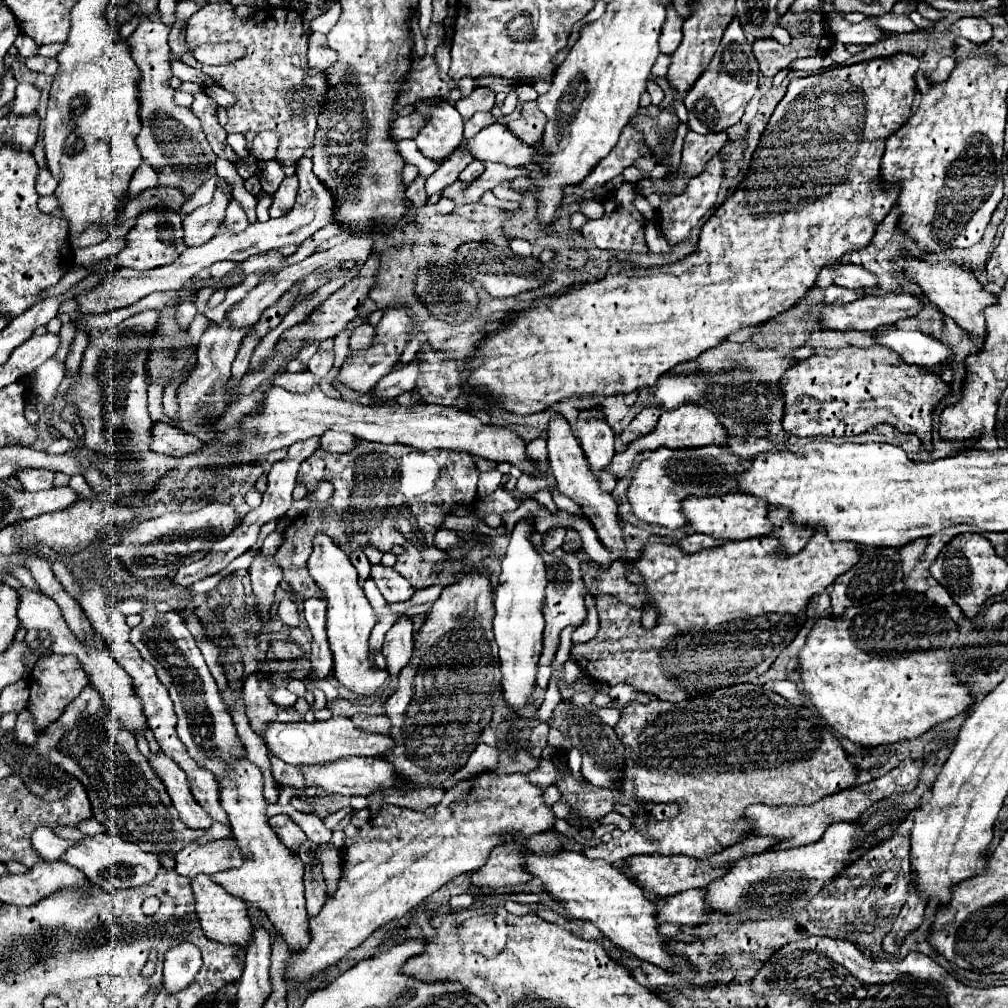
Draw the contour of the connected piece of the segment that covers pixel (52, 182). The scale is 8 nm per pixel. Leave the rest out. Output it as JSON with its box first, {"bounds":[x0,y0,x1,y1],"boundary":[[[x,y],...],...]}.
{"bounds":[36,169,56,195],"boundary":[[[42,169],[38,173],[38,179],[36,179],[36,191],[38,195],[52,195],[56,189],[56,179],[50,175],[48,169]]]}

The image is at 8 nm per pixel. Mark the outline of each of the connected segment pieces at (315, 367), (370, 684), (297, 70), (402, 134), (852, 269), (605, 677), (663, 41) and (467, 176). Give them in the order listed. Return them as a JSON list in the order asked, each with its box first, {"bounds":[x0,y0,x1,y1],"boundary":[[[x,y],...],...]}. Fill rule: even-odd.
[{"bounds":[308,351,334,380],"boundary":[[[320,351],[310,359],[308,370],[314,375],[315,380],[320,380],[331,370],[334,363],[334,351]]]},{"bounds":[308,533,388,695],"boundary":[[[316,533],[312,555],[308,559],[308,573],[314,583],[320,587],[328,611],[326,611],[326,633],[330,641],[330,649],[334,655],[334,675],[336,679],[352,689],[356,695],[374,695],[386,681],[388,673],[380,671],[376,665],[368,663],[368,637],[372,627],[378,621],[372,605],[368,603],[360,581],[358,571],[350,563],[348,555],[340,549],[340,545],[332,543],[332,539],[324,533]]]},{"bounds":[182,3,328,167],"boundary":[[[230,3],[226,5],[204,5],[200,7],[190,19],[188,19],[188,27],[186,27],[186,45],[188,51],[182,55],[182,61],[194,69],[204,71],[206,75],[210,75],[216,85],[220,85],[226,91],[232,91],[236,95],[236,103],[232,107],[228,107],[228,123],[226,123],[226,133],[262,133],[262,131],[274,131],[278,133],[280,141],[278,141],[278,149],[276,149],[276,161],[282,167],[288,165],[296,165],[300,161],[300,157],[304,155],[304,151],[308,147],[314,145],[314,135],[318,131],[318,115],[322,111],[322,107],[326,105],[326,93],[328,93],[328,85],[326,85],[326,73],[316,73],[314,77],[308,75],[308,59],[306,59],[306,51],[308,51],[308,39],[312,33],[310,29],[310,21],[314,17],[318,17],[322,11],[316,5],[306,5],[304,13],[298,13],[296,9],[290,7],[264,7],[258,9],[254,15],[240,19],[234,15],[234,7]],[[220,43],[240,43],[248,49],[246,57],[240,57],[232,63],[224,63],[218,67],[210,67],[210,65],[202,65],[200,61],[194,59],[192,51],[198,45],[220,45]]]},{"bounds":[390,113,424,141],"boundary":[[[410,113],[406,117],[396,117],[390,123],[390,137],[392,141],[400,141],[400,139],[414,139],[416,133],[420,131],[424,119],[418,113]]]},{"bounds":[828,263,876,293],"boundary":[[[832,263],[828,267],[834,273],[834,283],[842,287],[856,289],[860,293],[872,293],[876,289],[876,277],[860,265],[852,263]]]},{"bounds":[574,533,860,701],"boundary":[[[824,533],[814,535],[808,545],[792,557],[778,559],[776,549],[778,543],[772,537],[730,541],[722,547],[704,549],[694,555],[684,553],[676,545],[648,543],[634,561],[612,561],[610,567],[598,567],[598,595],[595,600],[600,628],[588,643],[574,643],[574,661],[582,673],[590,675],[596,683],[610,687],[628,683],[662,701],[682,701],[720,687],[754,681],[768,671],[776,655],[796,637],[796,631],[802,627],[802,611],[806,611],[808,601],[814,595],[820,595],[838,575],[848,571],[852,563],[860,559],[858,543],[828,541],[824,539]],[[632,571],[640,573],[642,583],[628,581]],[[650,603],[658,613],[658,619],[652,629],[646,629],[640,619],[644,607],[650,607]]]},{"bounds":[660,5,684,53],"boundary":[[[668,5],[666,23],[664,23],[660,35],[660,51],[662,53],[674,53],[678,49],[678,45],[682,41],[682,23],[684,23],[684,19],[676,15],[672,5]]]},{"bounds":[460,159,484,181],"boundary":[[[474,159],[474,161],[460,173],[460,179],[462,179],[462,181],[472,181],[472,179],[476,179],[482,171],[484,171],[484,161]]]}]

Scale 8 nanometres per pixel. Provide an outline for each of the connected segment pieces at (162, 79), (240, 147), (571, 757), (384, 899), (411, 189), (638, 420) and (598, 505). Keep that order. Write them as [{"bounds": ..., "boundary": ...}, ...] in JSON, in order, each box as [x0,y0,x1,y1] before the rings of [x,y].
[{"bounds":[128,21,216,197],"boundary":[[[140,21],[138,29],[128,37],[128,45],[132,49],[132,57],[142,71],[140,81],[140,119],[142,119],[142,131],[138,133],[138,149],[142,157],[154,167],[158,173],[158,181],[164,187],[180,187],[184,195],[192,197],[200,185],[204,185],[216,171],[214,161],[216,155],[212,153],[206,135],[200,129],[200,121],[194,117],[194,113],[188,107],[178,107],[172,101],[174,89],[168,85],[168,79],[172,75],[170,71],[170,47],[168,47],[168,25],[160,21]]]},{"bounds":[227,134,249,157],"boundary":[[[228,134],[227,142],[238,156],[244,157],[249,155],[246,150],[246,139],[241,139],[240,134]]]},{"bounds":[568,747,582,777],"boundary":[[[570,747],[568,749],[568,767],[572,771],[574,777],[580,777],[580,763],[582,763],[582,755],[576,747]]]},{"bounds":[284,771,556,985],"boundary":[[[488,771],[470,779],[462,779],[452,789],[446,789],[444,801],[436,807],[430,807],[430,813],[420,813],[396,805],[382,805],[380,813],[358,829],[358,835],[344,839],[344,845],[340,847],[342,863],[338,889],[334,895],[328,897],[320,913],[308,919],[310,943],[300,951],[290,951],[284,979],[298,985],[306,983],[312,975],[338,963],[348,951],[356,949],[372,931],[392,919],[404,917],[412,907],[422,903],[428,895],[438,891],[450,879],[482,867],[492,847],[500,843],[500,835],[516,833],[530,837],[548,831],[554,825],[554,819],[556,817],[552,809],[548,809],[542,801],[542,789],[532,785],[524,773],[498,775]]]},{"bounds":[406,177,426,207],"boundary":[[[416,177],[408,187],[406,187],[406,197],[412,201],[414,207],[422,207],[426,203],[426,191],[424,191],[424,177]]]},{"bounds":[620,407,662,445],"boundary":[[[644,407],[644,409],[632,419],[632,423],[620,433],[622,443],[628,445],[628,443],[632,443],[634,439],[644,437],[644,435],[648,435],[650,431],[654,431],[660,413],[662,413],[660,407]]]},{"bounds":[546,415,626,559],"boundary":[[[556,415],[550,419],[548,423],[548,431],[546,431],[546,441],[548,441],[548,461],[550,461],[550,469],[552,469],[552,475],[556,477],[556,485],[560,489],[560,493],[568,495],[570,499],[574,499],[578,505],[582,505],[584,509],[584,515],[592,521],[592,525],[596,527],[598,531],[598,537],[600,541],[612,549],[612,551],[618,551],[622,557],[620,559],[626,559],[626,549],[624,549],[624,539],[622,539],[622,527],[620,527],[620,521],[618,521],[618,503],[612,499],[610,493],[602,491],[600,489],[600,483],[598,483],[598,477],[588,469],[586,461],[584,461],[584,453],[572,433],[572,427],[570,423],[566,421],[566,417],[562,415]]]}]

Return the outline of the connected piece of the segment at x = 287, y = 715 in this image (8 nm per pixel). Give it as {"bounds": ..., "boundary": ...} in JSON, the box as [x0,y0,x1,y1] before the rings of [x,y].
{"bounds":[242,673,302,733],"boundary":[[[252,673],[246,677],[242,695],[246,701],[246,715],[250,719],[250,725],[256,733],[264,731],[264,725],[268,721],[298,721],[302,719],[300,713],[296,713],[292,707],[280,707],[270,701],[268,697],[270,683],[264,675]]]}

